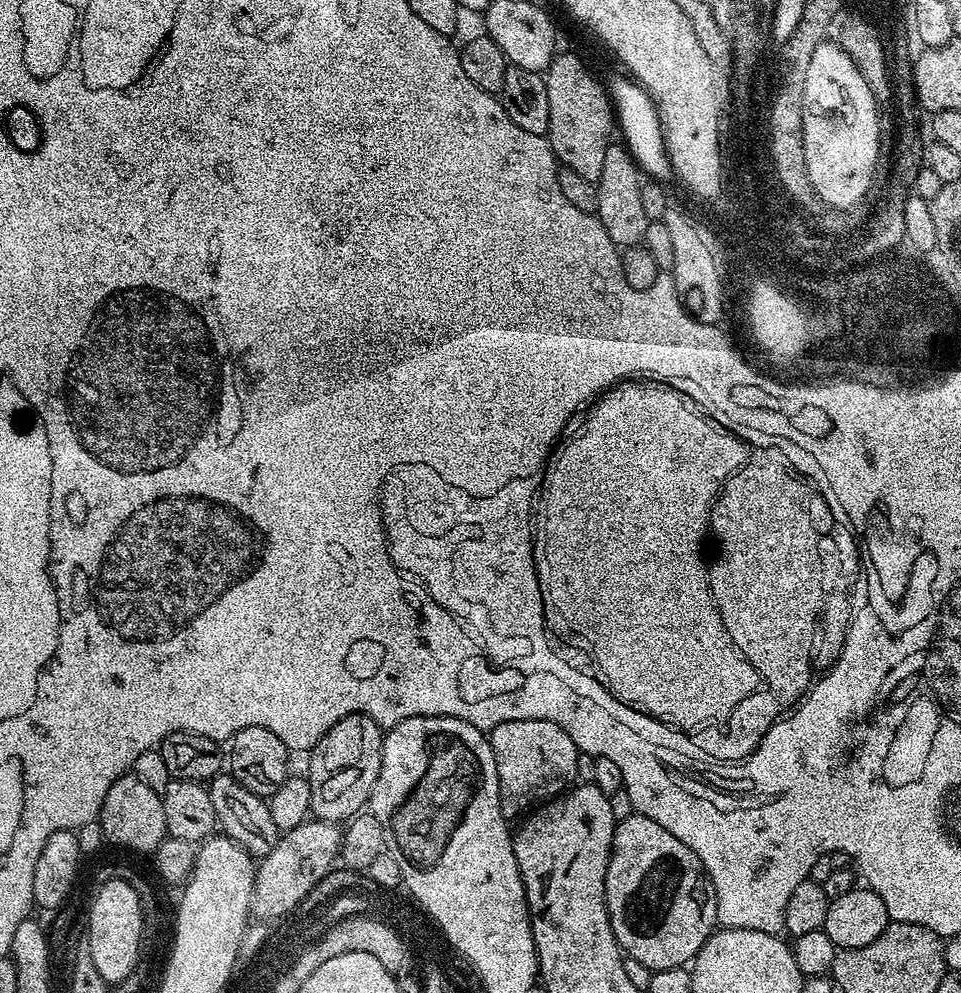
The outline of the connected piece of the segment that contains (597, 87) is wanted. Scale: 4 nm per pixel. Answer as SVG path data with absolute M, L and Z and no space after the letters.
M561 51L552 57L550 66L543 73L546 98L550 102L550 126L546 133L557 161L563 167L582 174L582 178L597 181L602 174L606 150L613 143L614 111L609 89L584 65L580 56Z

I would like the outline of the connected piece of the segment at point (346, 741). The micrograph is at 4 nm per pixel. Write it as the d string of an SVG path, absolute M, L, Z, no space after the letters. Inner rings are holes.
M355 712L342 718L310 750L306 778L310 782L311 815L339 825L365 811L382 766L385 733L374 718ZM312 756L312 757L311 757Z

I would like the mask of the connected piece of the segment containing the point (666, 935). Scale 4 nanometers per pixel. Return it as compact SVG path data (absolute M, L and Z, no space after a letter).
M633 814L619 821L612 839L612 856L606 870L604 897L608 903L608 917L616 940L625 956L633 956L650 969L682 968L695 960L702 947L717 927L716 891L712 879L704 871L702 862L670 830L662 830L658 822Z

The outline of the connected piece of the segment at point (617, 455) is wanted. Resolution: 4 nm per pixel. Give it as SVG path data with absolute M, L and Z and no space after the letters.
M652 378L625 379L607 389L575 423L564 429L549 455L548 463L544 465L544 479L538 493L538 511L534 516L532 557L536 563L542 602L546 605L546 622L552 627L553 633L557 637L569 636L574 643L592 651L592 656L600 667L599 675L614 698L618 698L618 702L626 702L626 706L634 706L637 710L650 714L658 722L672 719L675 725L692 731L693 725L702 718L706 720L716 715L730 715L736 702L742 702L744 693L752 695L755 692L756 676L739 659L736 650L727 644L724 629L721 628L716 612L713 612L708 596L708 591L712 589L708 581L709 565L706 560L704 564L704 552L700 549L704 544L704 535L707 537L710 532L712 505L724 483L748 461L750 448L735 436L737 433L727 423L721 422L715 415L707 416L696 405L695 395L687 396L676 388L679 387L668 382L657 382Z

